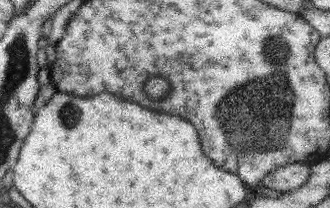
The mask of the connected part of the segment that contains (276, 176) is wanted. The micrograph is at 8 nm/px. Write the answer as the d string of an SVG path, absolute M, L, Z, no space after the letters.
M293 162L277 166L262 184L280 192L293 192L298 190L309 179L311 167L304 162Z

